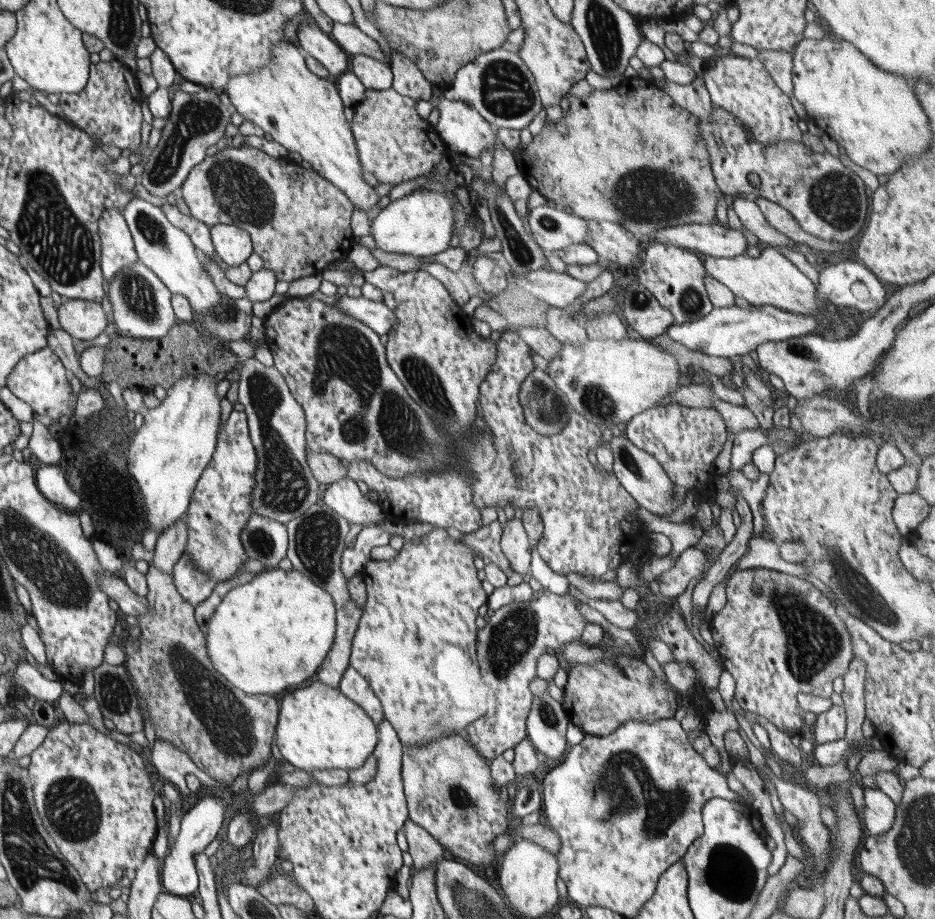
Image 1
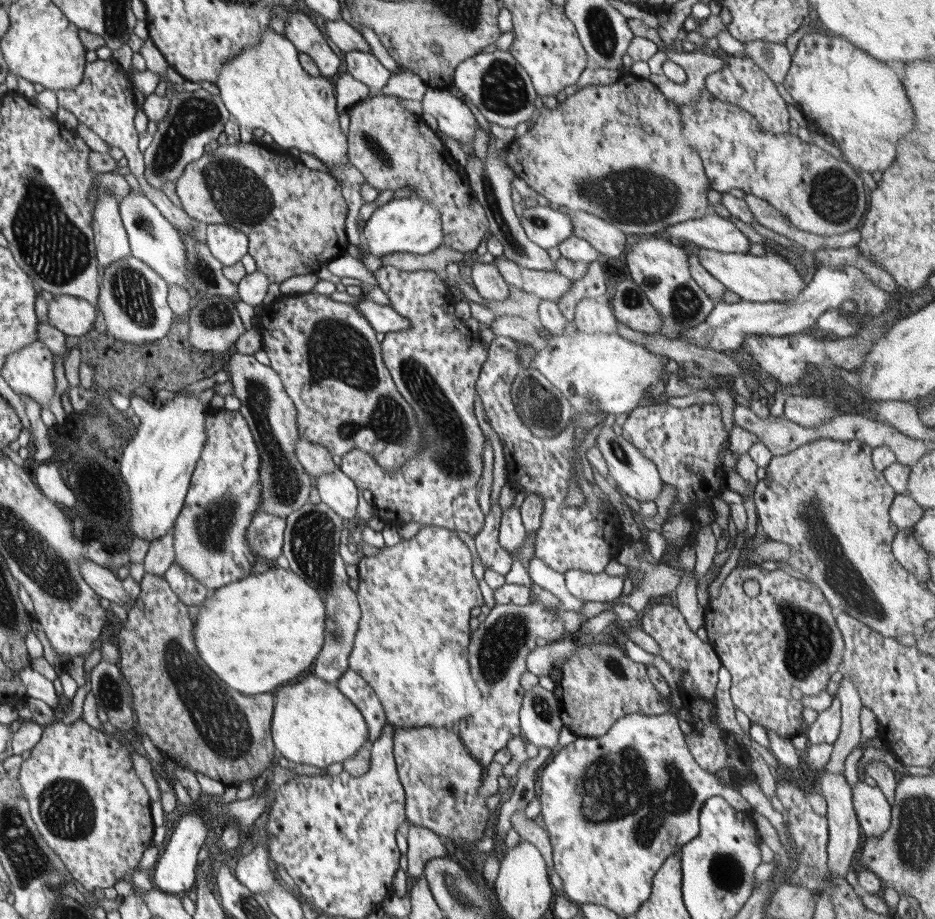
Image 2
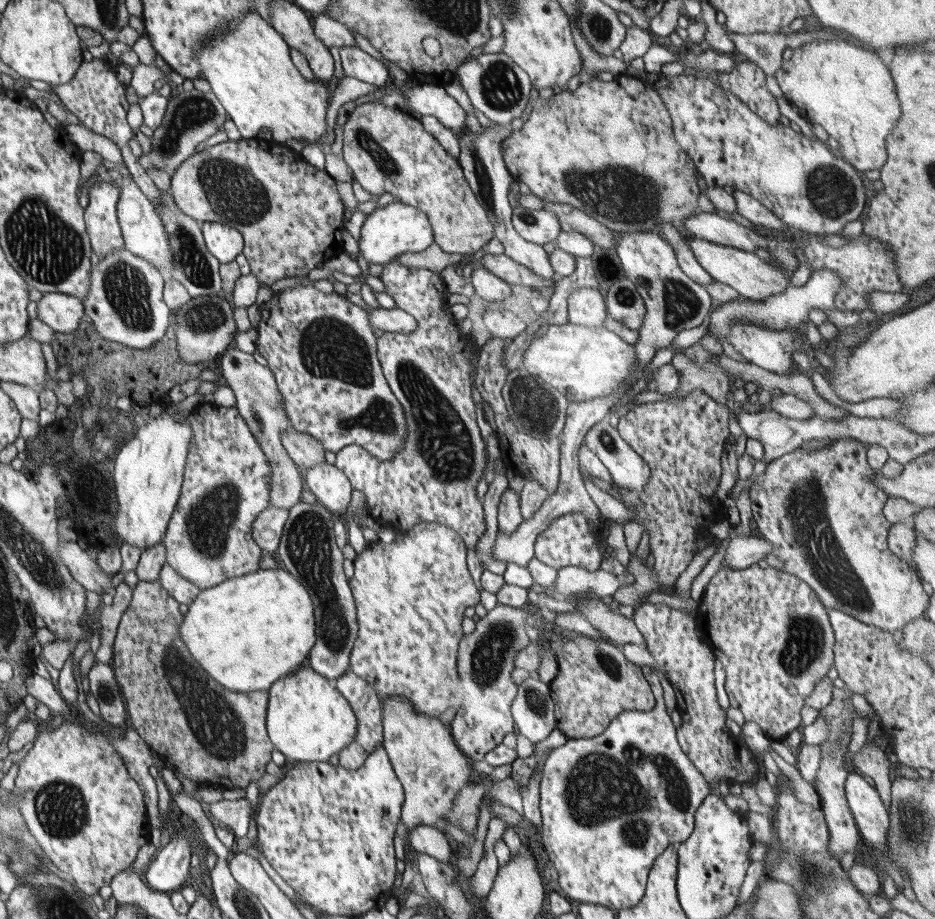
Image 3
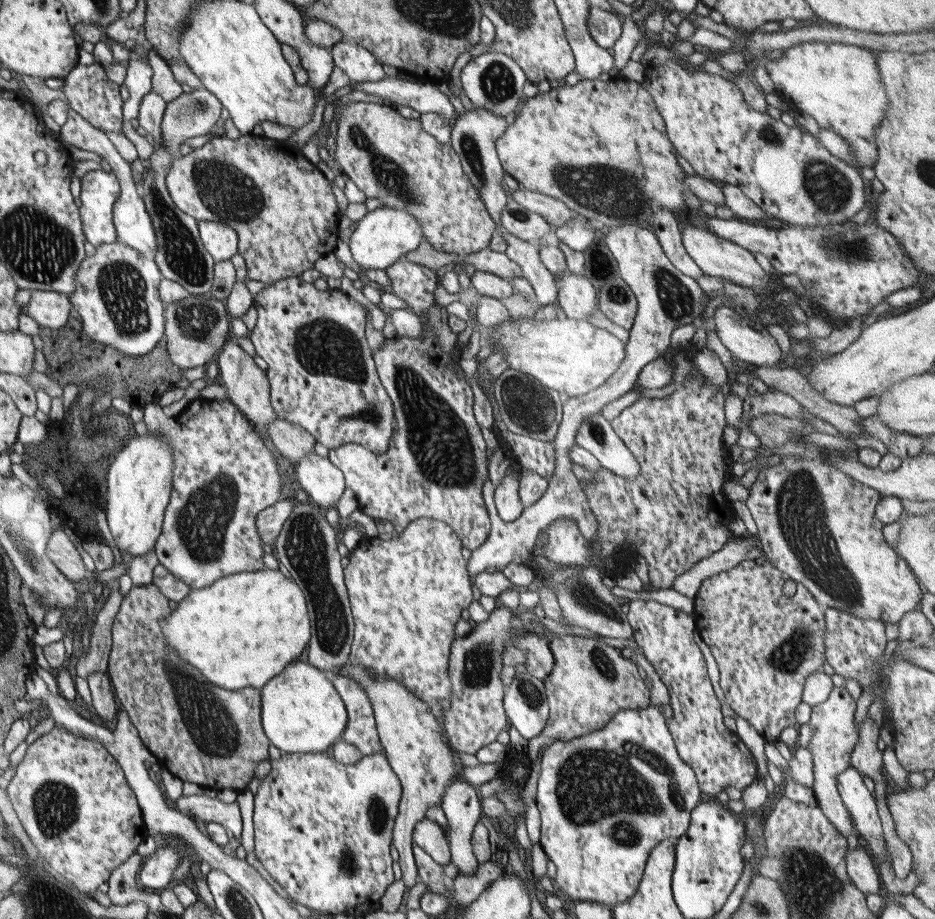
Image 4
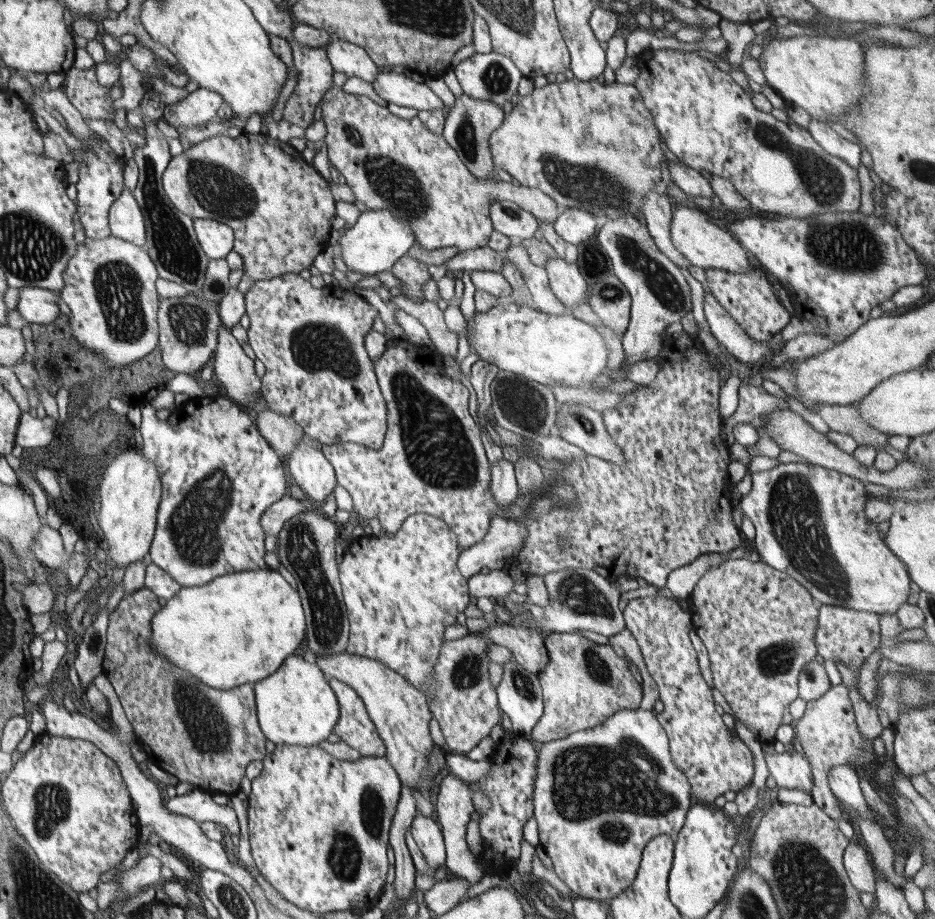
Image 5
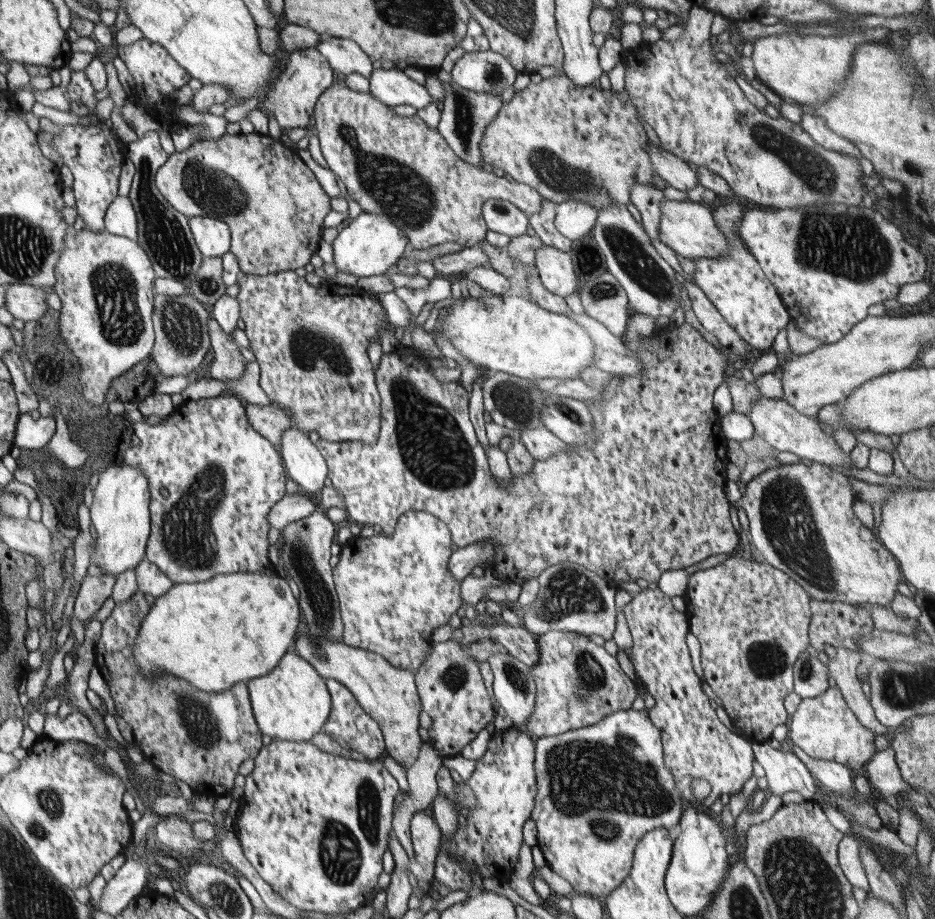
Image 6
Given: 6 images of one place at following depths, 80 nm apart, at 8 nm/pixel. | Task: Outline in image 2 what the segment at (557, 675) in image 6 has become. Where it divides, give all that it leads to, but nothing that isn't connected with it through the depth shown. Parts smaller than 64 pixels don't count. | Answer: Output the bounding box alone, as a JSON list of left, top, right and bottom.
[554,639,672,737]

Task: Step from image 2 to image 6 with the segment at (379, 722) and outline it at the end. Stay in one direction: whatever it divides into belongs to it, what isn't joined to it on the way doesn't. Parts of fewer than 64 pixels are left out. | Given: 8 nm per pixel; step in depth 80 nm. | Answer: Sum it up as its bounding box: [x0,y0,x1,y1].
[322,679,386,759]

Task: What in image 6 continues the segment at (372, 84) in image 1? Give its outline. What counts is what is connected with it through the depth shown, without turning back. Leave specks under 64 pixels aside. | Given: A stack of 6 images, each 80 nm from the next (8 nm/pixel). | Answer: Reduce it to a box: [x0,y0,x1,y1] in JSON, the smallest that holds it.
[315,37,376,79]

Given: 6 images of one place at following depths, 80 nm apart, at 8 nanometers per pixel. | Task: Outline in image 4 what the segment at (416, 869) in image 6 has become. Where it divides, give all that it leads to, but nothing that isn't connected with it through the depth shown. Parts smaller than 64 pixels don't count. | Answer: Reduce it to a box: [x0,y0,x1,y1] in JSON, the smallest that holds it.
[413,819,451,864]

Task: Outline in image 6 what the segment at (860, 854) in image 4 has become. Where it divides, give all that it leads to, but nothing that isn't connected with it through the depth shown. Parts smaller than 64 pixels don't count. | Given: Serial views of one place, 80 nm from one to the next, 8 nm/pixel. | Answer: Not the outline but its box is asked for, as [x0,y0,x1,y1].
[838,834,870,893]

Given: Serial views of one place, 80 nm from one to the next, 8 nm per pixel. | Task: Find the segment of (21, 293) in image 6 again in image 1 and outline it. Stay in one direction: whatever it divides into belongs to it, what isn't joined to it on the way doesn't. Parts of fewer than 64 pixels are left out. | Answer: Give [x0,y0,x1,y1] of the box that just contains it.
[58,298,108,340]

